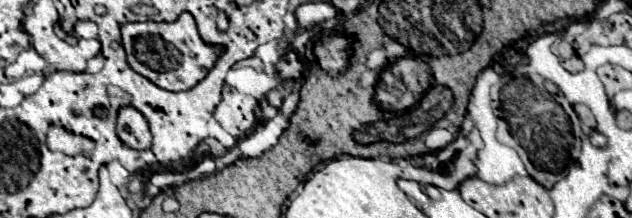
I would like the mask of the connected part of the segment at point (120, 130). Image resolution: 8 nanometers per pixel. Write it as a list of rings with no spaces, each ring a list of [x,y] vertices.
[[[122,107],[118,111],[118,123],[116,123],[116,133],[132,149],[148,149],[152,135],[148,129],[146,117],[134,109],[134,107]]]

